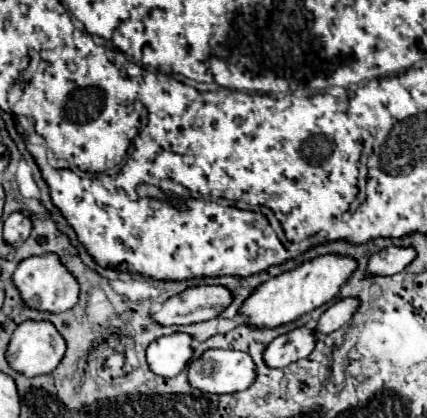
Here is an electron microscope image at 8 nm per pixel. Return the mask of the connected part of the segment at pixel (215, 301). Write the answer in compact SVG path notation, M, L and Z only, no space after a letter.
M192 286L166 300L154 320L160 324L194 324L218 318L232 304L232 292L226 286Z

